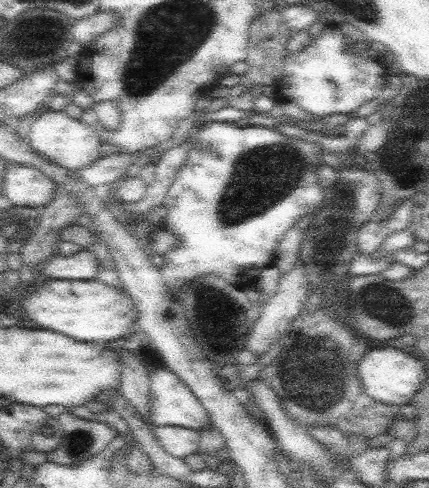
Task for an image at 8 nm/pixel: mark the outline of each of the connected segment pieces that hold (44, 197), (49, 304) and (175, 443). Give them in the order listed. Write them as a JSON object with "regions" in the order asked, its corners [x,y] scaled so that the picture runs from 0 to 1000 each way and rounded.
{"regions":[[[[19,334],[5,381],[7,400],[37,422],[107,422],[135,393],[126,367],[79,338]]],[[[117,572],[51,611],[51,639],[79,664],[107,676],[159,684],[191,701],[245,705],[296,693],[322,676],[322,635],[303,602],[284,590],[252,586],[228,574]]],[[[424,873],[361,875],[361,893],[378,916],[408,939],[434,941],[464,922],[469,895],[464,885]]]]}

